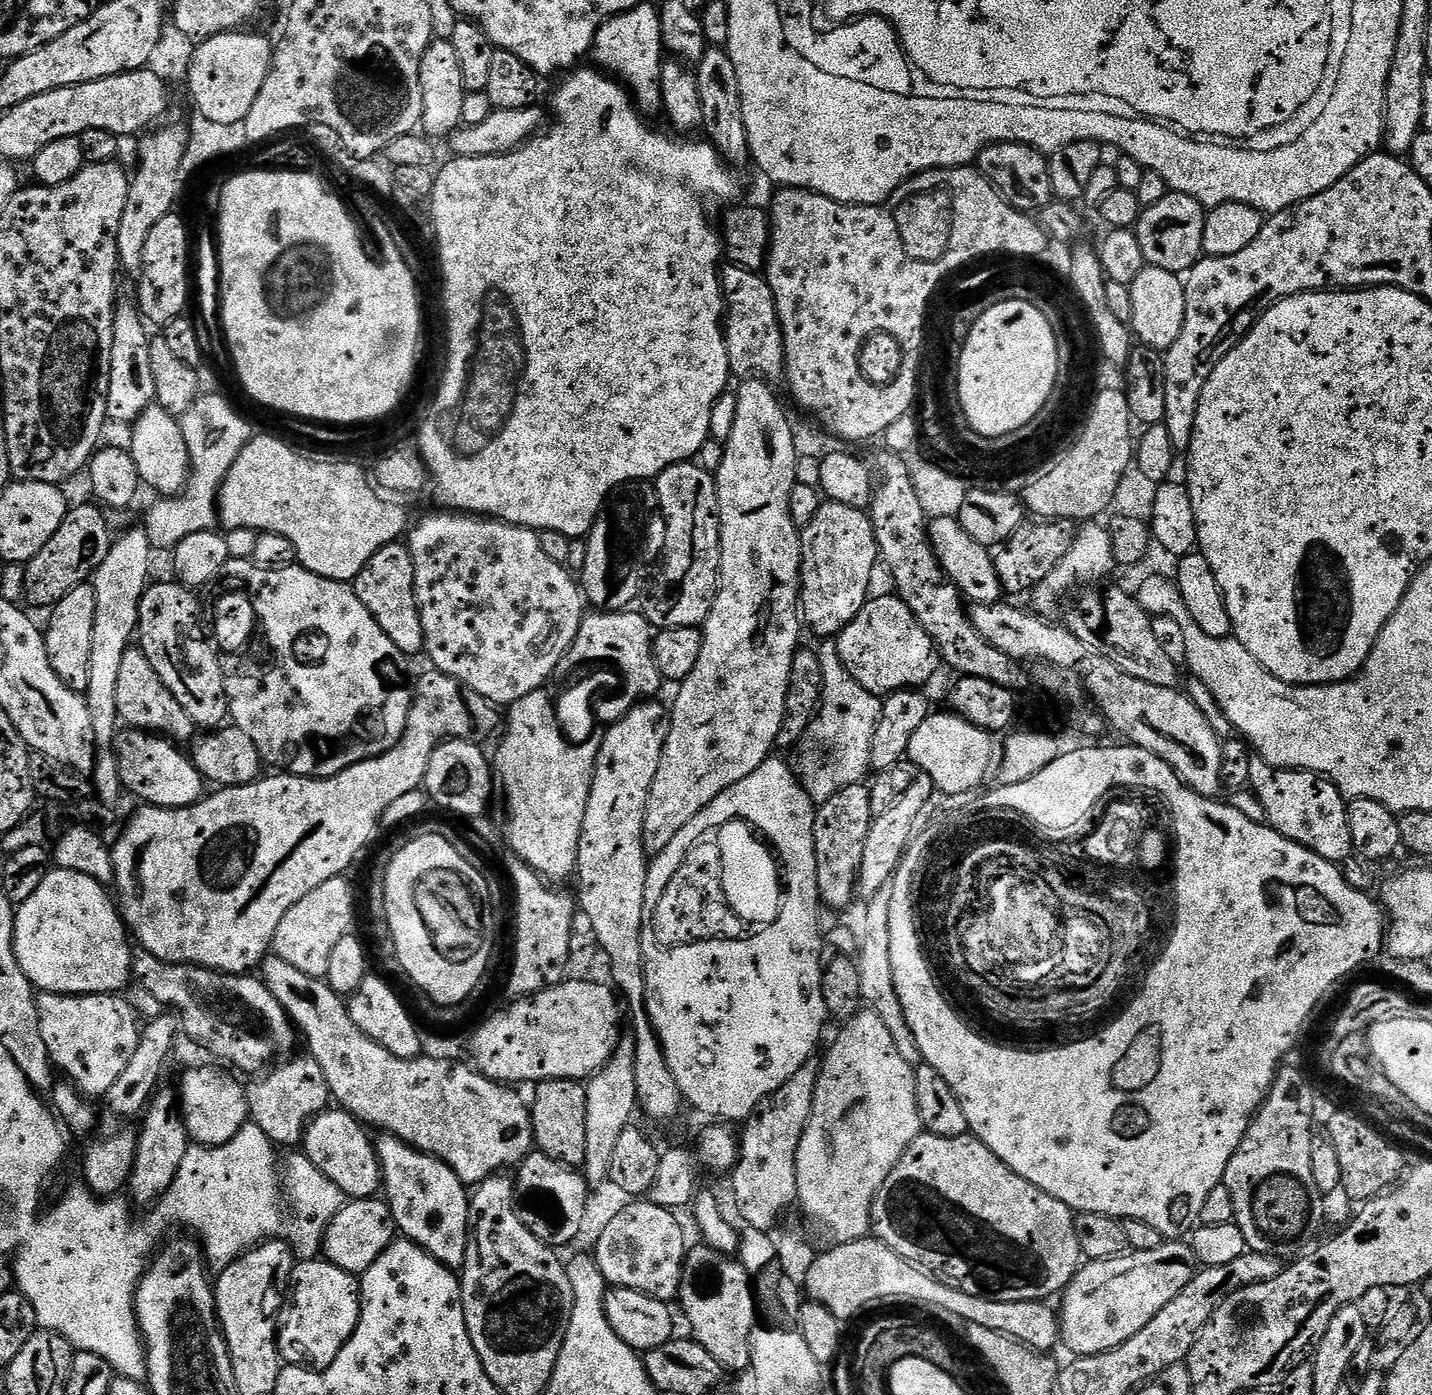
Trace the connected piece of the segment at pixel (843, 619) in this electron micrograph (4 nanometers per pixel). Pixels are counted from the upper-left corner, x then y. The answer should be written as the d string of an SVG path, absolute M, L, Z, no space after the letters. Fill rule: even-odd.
M821 503L818 514L810 518L810 526L800 532L800 599L798 601L802 620L817 632L820 638L832 638L845 628L870 599L868 587L872 584L872 571L878 568L876 539L872 529L871 515L865 509L845 504Z

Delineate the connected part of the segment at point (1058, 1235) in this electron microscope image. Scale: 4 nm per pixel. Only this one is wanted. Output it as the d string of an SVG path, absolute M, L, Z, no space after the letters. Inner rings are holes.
M924 1132L914 1138L874 1198L872 1232L875 1239L911 1264L951 1282L966 1294L994 1302L1047 1301L1047 1296L1063 1293L1082 1263L1072 1209L1014 1174L971 1134L942 1138Z

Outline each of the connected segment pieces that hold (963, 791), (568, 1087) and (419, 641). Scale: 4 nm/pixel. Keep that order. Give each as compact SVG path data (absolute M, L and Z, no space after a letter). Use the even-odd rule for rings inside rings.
M929 715L922 726L918 726L908 747L907 759L913 760L921 773L936 783L937 789L945 792L945 797L968 796L975 788L983 789L983 784L999 773L1004 745L993 733L979 728L964 717L947 715Z
M544 1080L530 1096L532 1139L542 1154L579 1169L586 1162L586 1087L579 1080Z
M403 543L385 544L384 547L380 548L378 554L374 554L374 558L370 558L370 562L366 562L366 566L358 573L354 587L362 606L366 606L366 610L370 610L374 622L378 622L378 626L382 626L386 638L390 638L390 642L394 642L394 646L398 646L401 654L408 657L421 655L424 652L422 618L414 590L414 562Z

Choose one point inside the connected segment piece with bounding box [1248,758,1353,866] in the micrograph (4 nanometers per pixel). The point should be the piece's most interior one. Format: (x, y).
(1308, 809)

